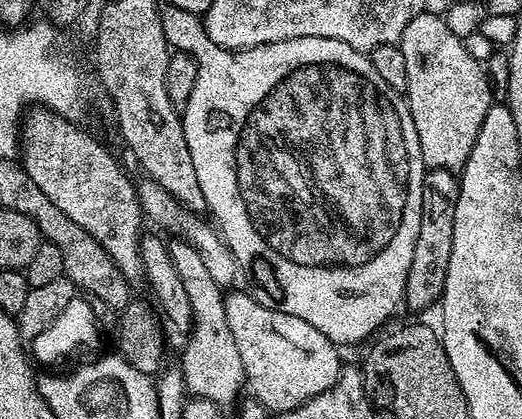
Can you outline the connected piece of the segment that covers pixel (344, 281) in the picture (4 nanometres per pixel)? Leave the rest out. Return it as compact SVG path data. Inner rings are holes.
M197 32L192 38L192 43L186 46L186 50L198 64L198 80L194 80L194 92L190 92L190 100L182 112L186 144L190 148L190 157L194 159L194 172L198 172L198 185L202 187L202 196L206 196L207 213L216 229L220 231L220 235L224 237L224 243L230 248L243 277L244 274L248 277L249 284L247 283L247 285L250 287L252 297L258 300L258 304L262 304L266 308L286 312L290 316L298 316L298 320L306 320L306 324L314 324L314 328L318 328L318 332L322 332L322 336L326 336L336 343L337 347L352 348L358 344L355 342L360 342L363 338L371 339L377 333L375 330L395 312L396 305L406 298L410 281L410 259L414 257L414 240L418 240L418 220L422 220L422 180L426 173L426 167L422 160L422 148L418 144L418 132L414 128L414 120L410 116L407 97L401 91L390 88L390 84L386 84L386 80L382 80L382 76L378 76L378 68L374 68L371 57L367 53L350 48L350 44L342 44L342 40L306 36L305 38L262 44L249 50L227 50L214 44L214 40L210 40L208 34Z

